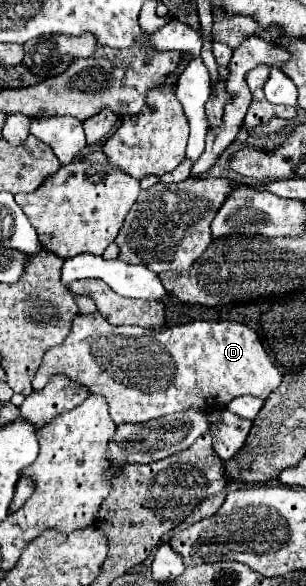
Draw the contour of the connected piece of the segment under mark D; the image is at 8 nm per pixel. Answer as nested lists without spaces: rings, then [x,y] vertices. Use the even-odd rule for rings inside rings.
[[[99,312],[75,316],[69,336],[45,352],[31,382],[33,390],[43,390],[57,374],[87,386],[89,394],[103,396],[115,424],[147,422],[189,408],[225,410],[235,396],[245,394],[267,400],[283,378],[257,332],[245,324],[207,320],[153,330],[113,326]]]

